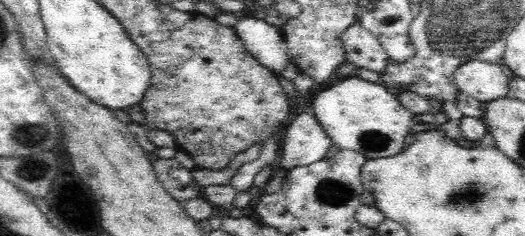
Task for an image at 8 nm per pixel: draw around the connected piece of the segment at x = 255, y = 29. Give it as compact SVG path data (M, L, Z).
M241 17L233 30L244 42L245 48L276 75L281 75L291 61L283 29L254 17Z

